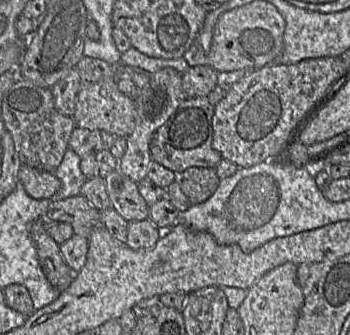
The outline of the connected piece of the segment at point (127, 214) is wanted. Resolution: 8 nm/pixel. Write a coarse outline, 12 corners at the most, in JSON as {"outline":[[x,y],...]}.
{"outline":[[119,168],[104,180],[112,207],[127,222],[148,219],[137,183]]}

